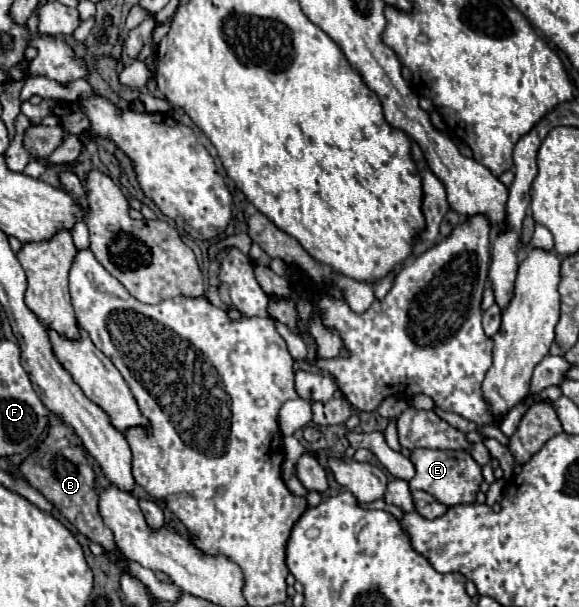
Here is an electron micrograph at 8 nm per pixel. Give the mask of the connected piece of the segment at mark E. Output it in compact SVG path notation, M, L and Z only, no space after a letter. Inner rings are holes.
M414 450L410 460L416 466L416 476L410 480L410 490L424 490L432 494L438 502L446 506L456 504L472 504L476 500L476 492L480 490L482 470L480 464L468 452L454 450Z

